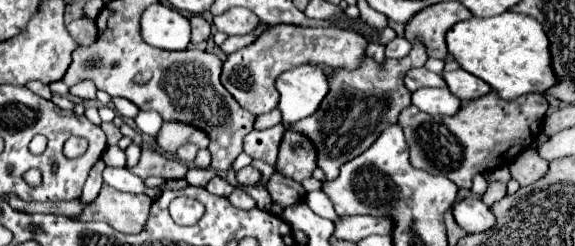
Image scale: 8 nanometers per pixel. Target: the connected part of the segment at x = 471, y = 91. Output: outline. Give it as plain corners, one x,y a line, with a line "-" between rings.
454,70
454,72
444,72
442,76
446,76
448,88
452,94
456,94
460,100
468,102
474,98
480,98
484,94
488,94
492,88
490,84
486,84
484,80
480,80
478,76
466,72
466,70

